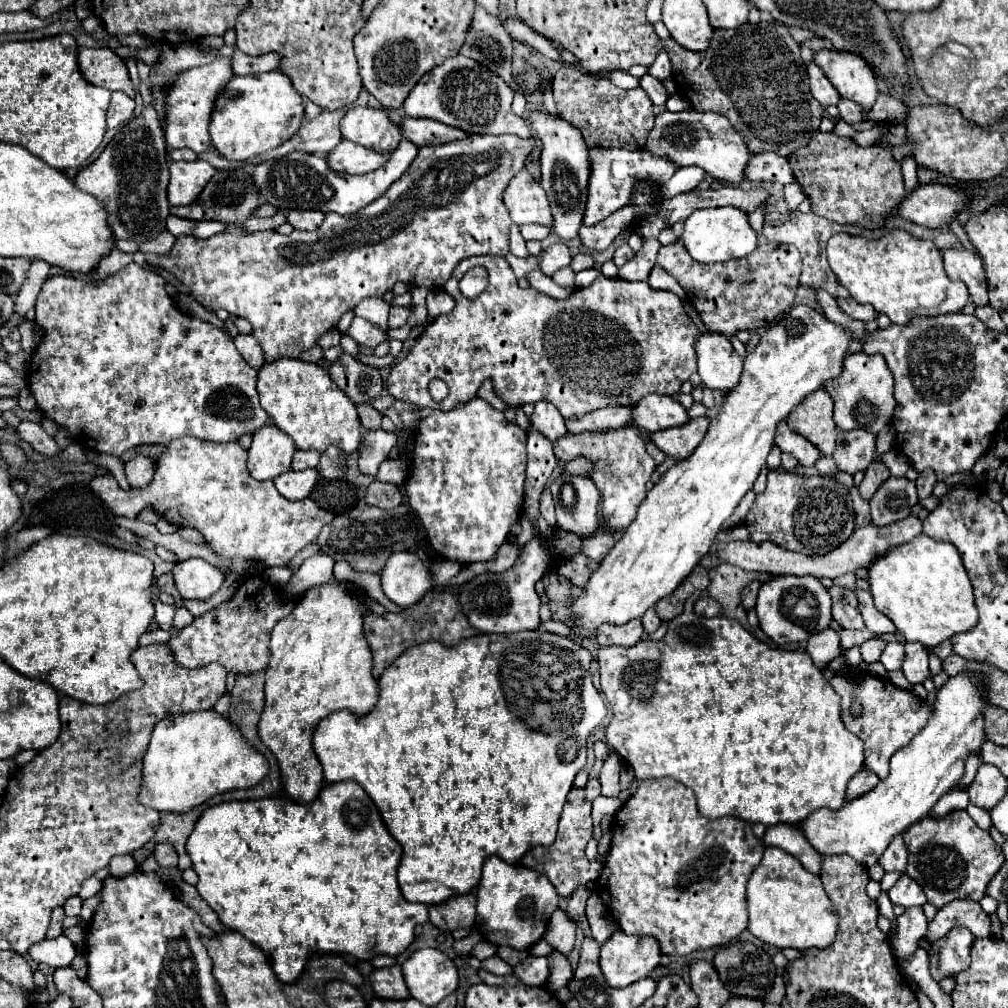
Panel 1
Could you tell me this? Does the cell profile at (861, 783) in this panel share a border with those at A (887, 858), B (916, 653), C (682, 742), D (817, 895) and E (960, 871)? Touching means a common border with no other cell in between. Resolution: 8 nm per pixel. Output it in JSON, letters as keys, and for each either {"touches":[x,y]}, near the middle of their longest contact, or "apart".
{"A":"apart","B":"apart","C":{"touches":[849,781]},"D":"apart","E":"apart"}

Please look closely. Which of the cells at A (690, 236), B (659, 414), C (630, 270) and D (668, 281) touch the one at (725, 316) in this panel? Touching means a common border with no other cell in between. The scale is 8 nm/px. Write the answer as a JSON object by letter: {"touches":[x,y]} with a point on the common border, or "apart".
{"A":{"touches":[714,262]},"B":"apart","C":{"touches":[657,254]},"D":{"touches":[674,278]}}

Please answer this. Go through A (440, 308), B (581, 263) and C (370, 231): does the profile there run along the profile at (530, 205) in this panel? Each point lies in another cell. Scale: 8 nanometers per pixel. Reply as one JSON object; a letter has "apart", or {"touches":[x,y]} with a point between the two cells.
{"A":"apart","B":"apart","C":{"touches":[503,199]}}

